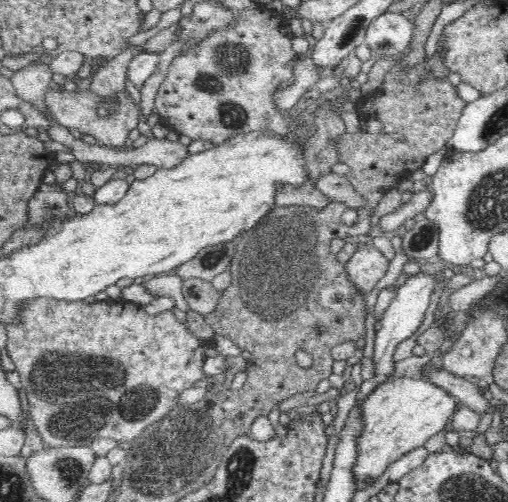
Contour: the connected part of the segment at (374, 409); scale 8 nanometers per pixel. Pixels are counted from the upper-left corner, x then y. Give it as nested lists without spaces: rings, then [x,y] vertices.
[[[399,374],[381,384],[376,384],[372,388],[372,393],[360,403],[362,411],[362,421],[364,421],[364,431],[360,437],[356,437],[358,429],[355,431],[355,462],[351,464],[351,477],[355,480],[355,485],[366,485],[366,479],[378,479],[391,463],[398,461],[409,451],[423,446],[429,437],[441,430],[450,429],[450,417],[463,403],[450,393],[446,392],[432,382],[424,381],[414,374]]]

